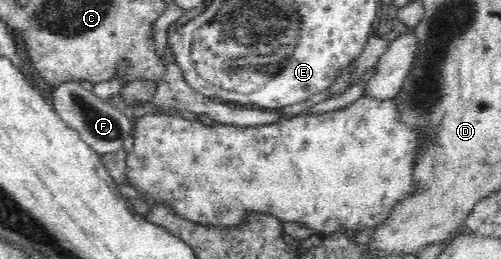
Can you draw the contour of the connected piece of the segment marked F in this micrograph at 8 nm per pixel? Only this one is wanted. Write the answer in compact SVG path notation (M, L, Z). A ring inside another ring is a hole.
M78 82L62 83L48 95L48 99L61 120L76 130L80 137L101 155L121 150L123 140L133 135L133 126L119 104L99 98L93 91L83 88Z

